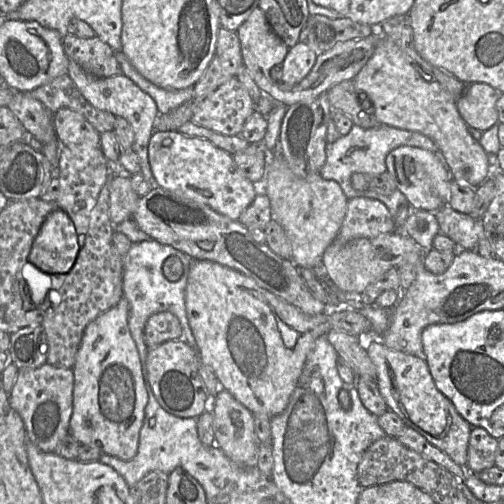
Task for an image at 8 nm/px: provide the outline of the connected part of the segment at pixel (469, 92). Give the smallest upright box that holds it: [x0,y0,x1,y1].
[457,82,499,130]

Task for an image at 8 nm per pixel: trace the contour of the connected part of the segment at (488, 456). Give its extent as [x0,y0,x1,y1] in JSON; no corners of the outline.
[466,427,498,474]

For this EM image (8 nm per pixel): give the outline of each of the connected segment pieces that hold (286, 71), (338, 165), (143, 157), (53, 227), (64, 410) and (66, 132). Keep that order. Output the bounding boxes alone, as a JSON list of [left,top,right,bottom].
[[280,42,316,87],[320,124,438,217],[68,60,158,183],[29,209,80,274],[9,362,73,453],[54,108,100,147]]

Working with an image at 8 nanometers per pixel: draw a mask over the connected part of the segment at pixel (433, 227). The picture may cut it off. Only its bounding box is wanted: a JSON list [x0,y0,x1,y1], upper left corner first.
[403,209,440,251]

